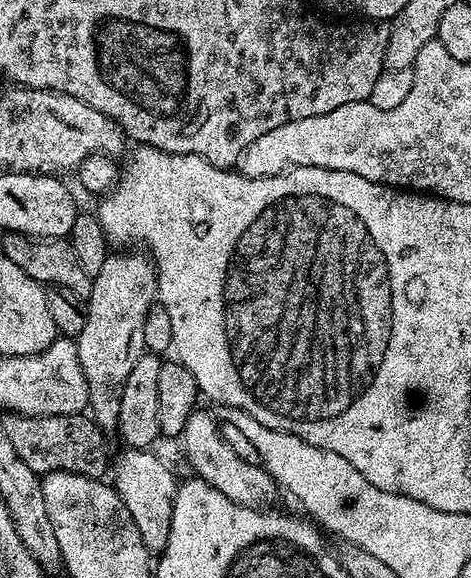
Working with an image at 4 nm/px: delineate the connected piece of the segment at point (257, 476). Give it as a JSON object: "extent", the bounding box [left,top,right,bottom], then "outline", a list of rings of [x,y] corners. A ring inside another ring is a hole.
{"extent":[179,411,278,506],"outline":[[[194,411],[190,419],[186,419],[184,431],[180,434],[179,444],[184,444],[184,453],[188,456],[188,465],[195,476],[203,481],[209,481],[214,488],[222,491],[226,499],[239,505],[263,506],[263,501],[272,501],[278,494],[278,486],[272,476],[260,465],[246,463],[240,456],[234,455],[234,450],[224,442],[218,428],[217,418],[208,413]]]}

